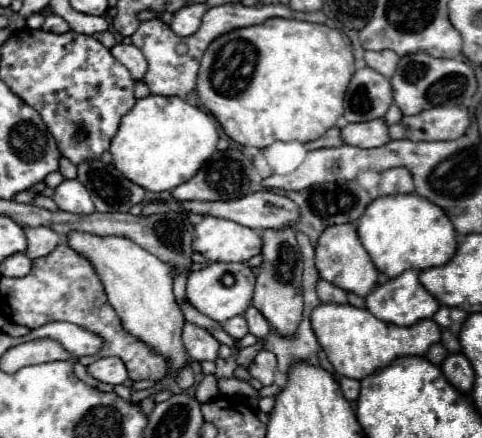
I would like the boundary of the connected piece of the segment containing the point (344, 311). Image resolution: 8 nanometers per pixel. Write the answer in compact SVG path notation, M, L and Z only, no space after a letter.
M320 304L320 308L312 312L312 328L336 374L354 380L364 380L376 370L390 366L396 358L426 356L430 346L442 338L442 328L434 320L422 320L416 326L400 328L378 320L368 310L354 308L350 304Z

